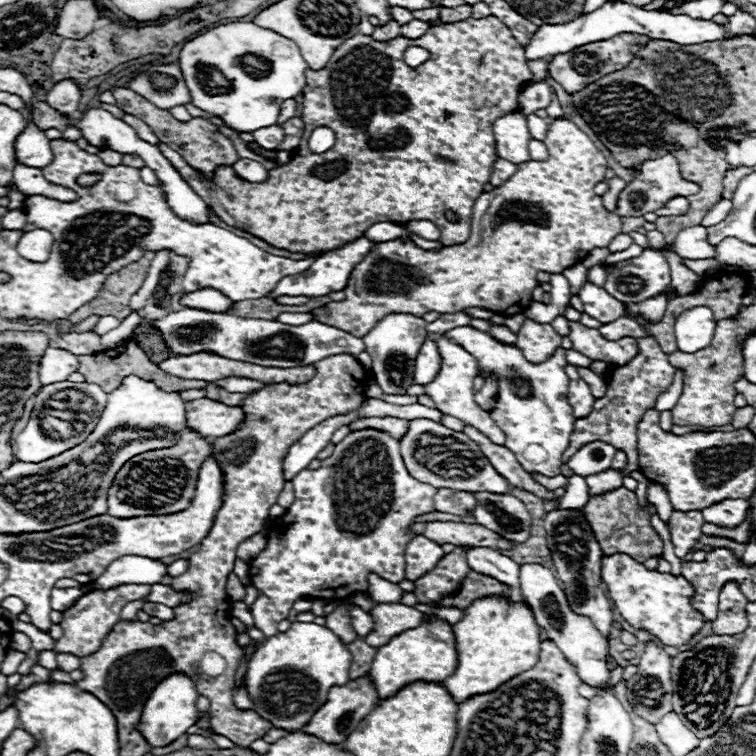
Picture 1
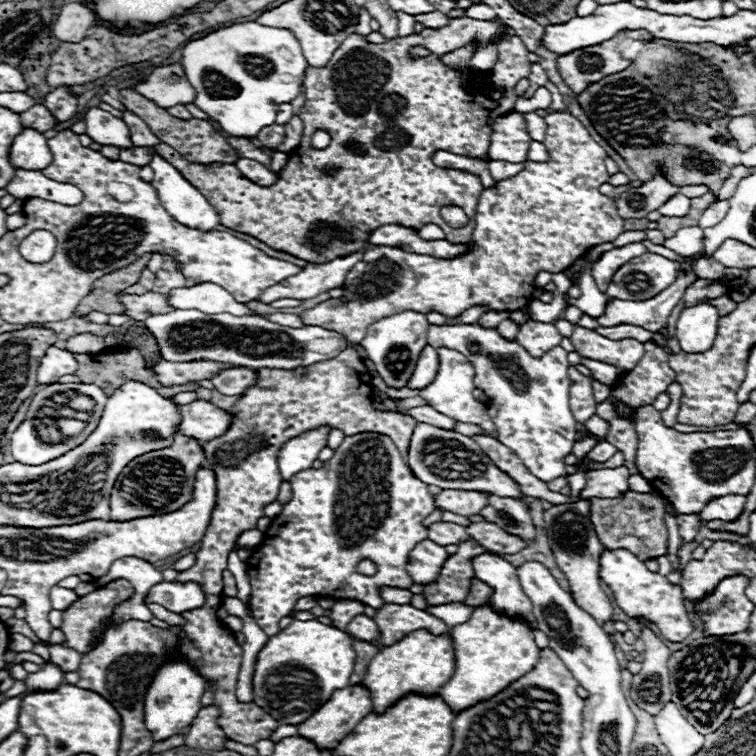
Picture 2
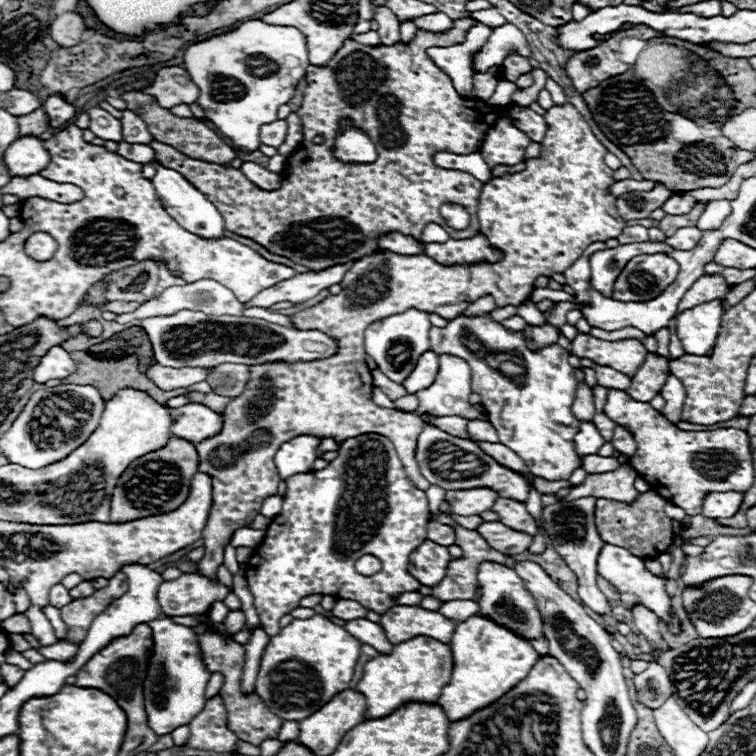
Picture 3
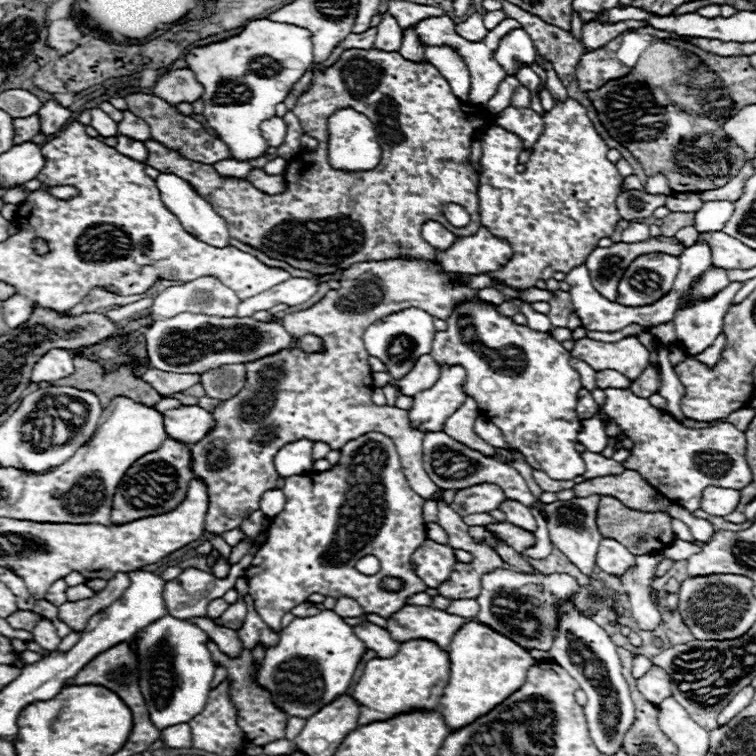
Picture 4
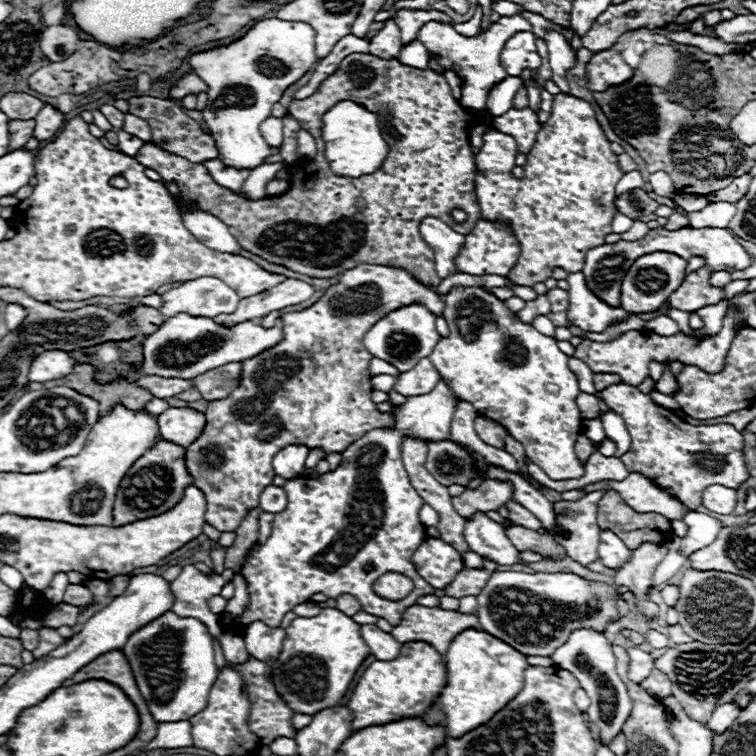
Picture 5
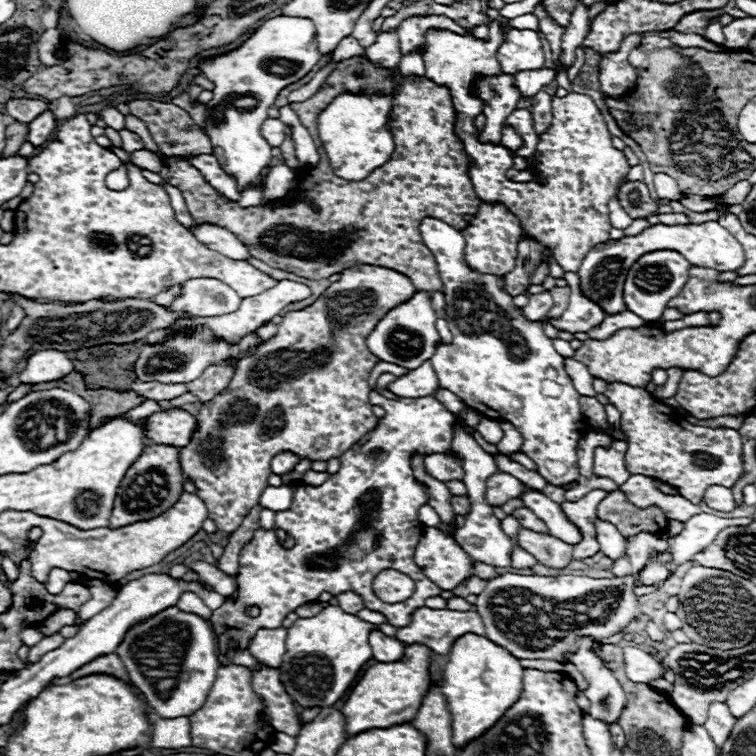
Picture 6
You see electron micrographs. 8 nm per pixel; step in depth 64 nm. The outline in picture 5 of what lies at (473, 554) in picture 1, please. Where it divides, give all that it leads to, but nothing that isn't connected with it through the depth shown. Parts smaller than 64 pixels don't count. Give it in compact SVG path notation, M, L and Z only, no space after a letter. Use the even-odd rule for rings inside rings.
M494 572L476 600L480 626L526 656L550 656L572 628L592 626L604 632L604 624L616 616L616 586L592 584L566 572Z

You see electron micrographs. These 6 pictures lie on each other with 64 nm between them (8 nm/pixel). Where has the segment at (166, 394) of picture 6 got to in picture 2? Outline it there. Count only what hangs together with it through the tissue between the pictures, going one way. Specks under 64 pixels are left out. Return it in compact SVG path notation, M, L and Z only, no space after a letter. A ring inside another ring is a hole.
M162 360L154 366L154 372L164 386L172 386L172 384L210 380L212 376L220 374L221 370L234 366L210 360L194 360L194 362L166 362L166 360Z

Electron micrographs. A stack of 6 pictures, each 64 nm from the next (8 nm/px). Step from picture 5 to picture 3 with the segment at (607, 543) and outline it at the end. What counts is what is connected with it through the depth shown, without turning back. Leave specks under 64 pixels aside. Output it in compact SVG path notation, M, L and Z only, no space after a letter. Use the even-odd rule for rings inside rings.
M604 544L604 548L600 550L598 574L602 578L606 578L620 592L620 602L622 602L624 608L632 610L636 604L642 604L644 608L652 610L658 616L658 620L664 622L674 636L680 634L680 620L678 620L678 616L672 616L670 614L672 598L666 592L666 580L660 578L660 576L654 576L652 572L648 572L646 566L644 566L644 560L640 560L638 556L634 556L626 548L612 546L612 544Z

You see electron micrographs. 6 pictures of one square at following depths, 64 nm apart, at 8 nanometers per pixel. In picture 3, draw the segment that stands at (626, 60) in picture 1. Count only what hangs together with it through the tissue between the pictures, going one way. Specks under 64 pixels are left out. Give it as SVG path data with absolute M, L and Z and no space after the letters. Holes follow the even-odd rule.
M634 26L631 29L622 30L616 36L608 38L596 48L576 52L568 62L566 62L566 74L572 80L576 92L586 92L588 88L594 88L602 80L626 72L630 66L618 60L618 42L625 37L637 37L643 40L660 37L660 32L654 32L647 26Z

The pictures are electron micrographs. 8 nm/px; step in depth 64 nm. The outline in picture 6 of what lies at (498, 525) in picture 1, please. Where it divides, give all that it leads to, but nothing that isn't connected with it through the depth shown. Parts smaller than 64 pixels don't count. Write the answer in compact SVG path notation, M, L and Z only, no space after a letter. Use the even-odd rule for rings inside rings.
M516 508L514 512L512 512L512 516L520 522L520 526L524 526L524 528L528 528L528 530L536 530L536 532L548 532L548 528L546 528L546 524L532 512L532 510L528 510L528 508Z

